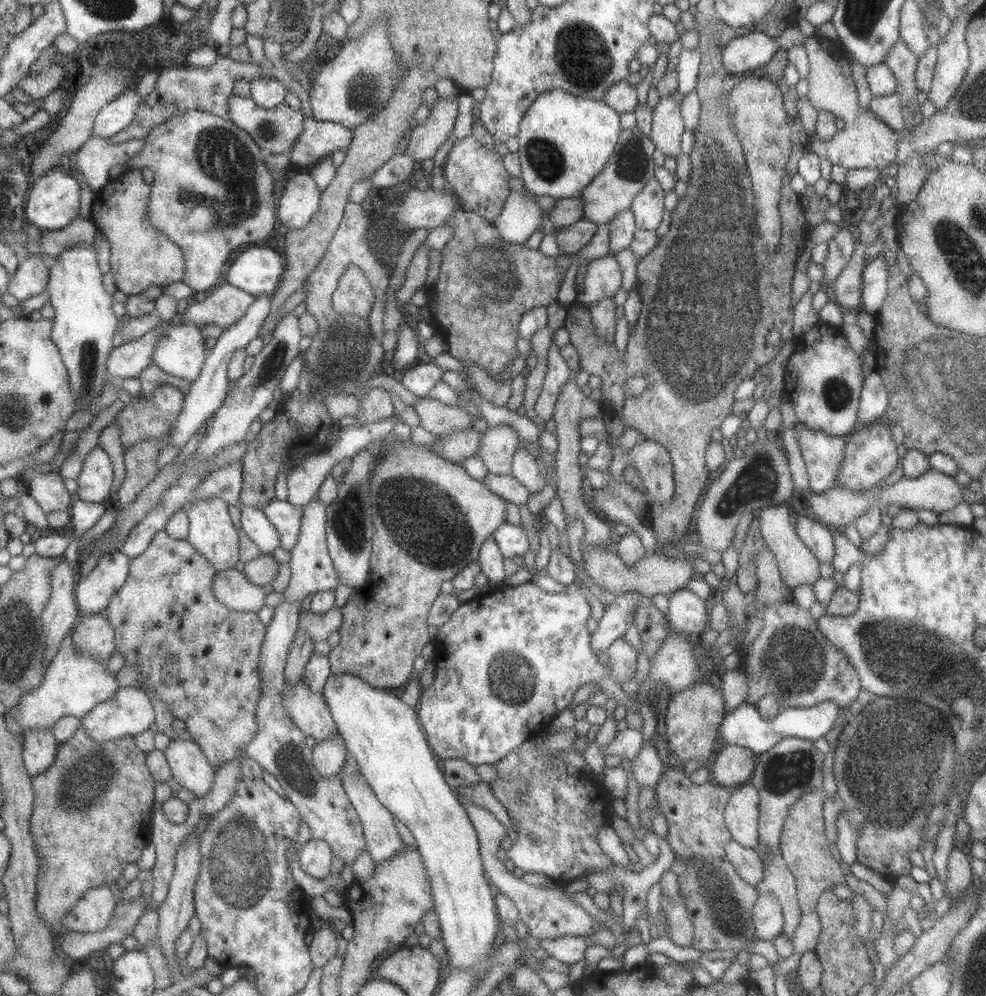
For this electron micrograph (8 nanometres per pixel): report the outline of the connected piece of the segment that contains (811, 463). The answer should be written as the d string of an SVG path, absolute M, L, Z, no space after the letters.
M798 424L795 437L808 472L809 492L822 494L836 487L836 476L840 474L846 438L810 430Z

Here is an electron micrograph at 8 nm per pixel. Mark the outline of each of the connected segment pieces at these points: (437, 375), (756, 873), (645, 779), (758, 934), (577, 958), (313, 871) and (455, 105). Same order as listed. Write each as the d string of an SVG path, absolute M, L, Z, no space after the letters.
M436 362L418 364L417 367L399 375L405 388L421 398L430 396L430 392L442 380L445 370Z
M732 840L725 844L725 855L735 871L746 884L756 887L762 882L764 874L763 860L755 849L740 846Z
M653 742L644 744L640 752L630 761L632 772L640 788L643 786L655 787L668 767L665 755L656 749Z
M762 892L753 908L755 939L773 941L783 930L783 912L778 900L769 892Z
M566 936L553 940L538 942L540 953L543 953L563 964L576 964L585 958L586 948L591 942L576 936Z
M312 838L304 846L300 846L300 860L304 870L319 879L332 875L332 862L334 862L333 846L324 840Z
M460 97L440 98L432 108L428 120L413 130L411 142L403 154L412 155L418 162L434 158L453 136L458 114Z

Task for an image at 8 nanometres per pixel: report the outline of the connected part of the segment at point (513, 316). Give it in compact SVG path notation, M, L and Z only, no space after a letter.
M463 209L457 212L447 225L452 228L454 235L442 250L440 279L428 289L429 303L435 306L436 322L447 330L451 355L458 360L475 362L500 385L501 380L507 378L505 368L517 356L523 356L522 346L518 346L518 338L522 338L522 318L526 318L530 310L538 310L539 306L547 307L557 302L556 296L565 272L570 268L571 259L563 256L552 260L527 244L506 244L492 223L472 211Z

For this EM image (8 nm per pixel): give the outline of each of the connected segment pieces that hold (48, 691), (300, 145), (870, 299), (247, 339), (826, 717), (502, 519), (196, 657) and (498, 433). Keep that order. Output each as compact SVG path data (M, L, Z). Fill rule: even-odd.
M71 633L66 634L56 658L49 665L49 672L40 688L30 691L19 704L17 722L22 730L41 730L54 728L66 716L83 719L90 712L112 698L122 687L118 687L118 678L107 667L108 662L90 658L77 651Z
M308 117L303 130L290 152L294 164L298 166L316 164L318 160L332 157L336 150L348 152L355 138L352 129L338 123L318 121L313 117Z
M880 255L868 262L862 273L861 300L862 306L868 313L876 314L883 305L887 295L887 276L889 266Z
M272 294L257 297L256 302L250 307L244 318L234 326L230 326L229 329L225 329L217 339L216 346L209 352L209 357L200 378L193 382L190 392L186 395L185 408L182 414L174 423L173 441L171 442L174 447L184 449L201 432L201 428L213 418L217 410L221 409L221 406L229 397L231 381L240 380L247 372L246 361L249 355L245 348L252 340L261 336L261 330L273 311L272 298Z
M827 700L811 707L788 707L779 710L774 718L764 720L756 706L743 702L722 719L717 728L716 736L724 746L732 745L748 748L758 755L767 750L772 750L780 740L789 737L812 742L817 741L832 730L832 727L840 718L839 712L839 706L831 700Z
M390 438L390 446L384 454L384 458L378 462L376 472L372 476L372 484L370 484L370 491L372 491L372 507L374 507L374 525L377 533L373 539L373 570L369 576L369 580L362 588L359 588L357 594L354 594L350 601L340 608L345 614L345 621L343 627L339 630L341 642L332 649L329 654L330 660L333 662L333 671L337 676L344 676L345 674L353 674L359 676L369 682L372 686L381 687L382 689L398 688L404 684L410 683L412 674L416 672L416 660L418 656L422 656L424 648L433 642L430 639L430 612L432 606L436 602L436 598L440 598L442 584L444 582L453 581L458 574L460 574L467 566L478 560L480 556L481 546L493 537L493 534L506 524L506 501L500 495L494 494L494 491L488 490L485 484L481 481L472 478L468 474L468 470L461 464L450 462L446 458L442 458L440 454L436 454L432 447L417 446L411 440L400 441L399 439Z
M167 531L160 532L150 548L142 556L133 559L129 580L118 592L117 597L113 599L105 614L117 630L118 650L124 655L126 666L137 666L139 668L139 682L156 692L158 698L167 704L173 716L185 722L186 729L194 737L194 741L202 747L202 750L205 751L206 756L217 767L217 770L221 770L223 766L226 766L232 760L236 760L243 752L248 750L250 743L256 738L256 733L261 729L259 704L261 704L261 698L265 696L261 660L263 650L265 650L268 625L264 624L257 614L230 610L228 606L222 604L214 594L214 581L217 580L218 575L217 566L214 566L214 563L210 562L210 559L202 554L198 547L186 540L174 539Z
M508 425L488 427L481 438L477 458L482 460L488 473L497 476L511 475L514 454L517 452L519 436Z

